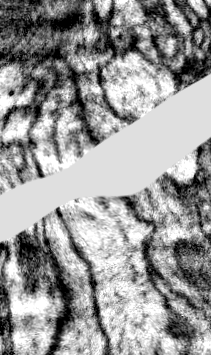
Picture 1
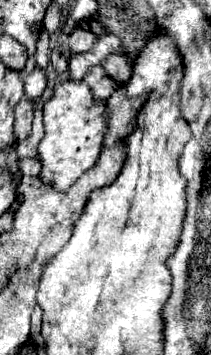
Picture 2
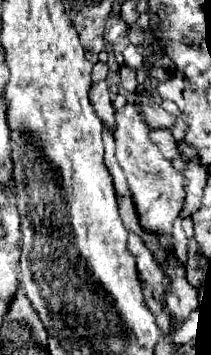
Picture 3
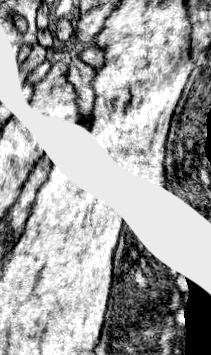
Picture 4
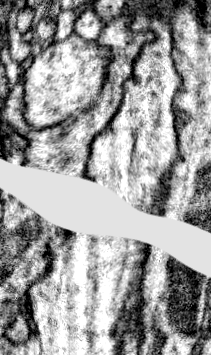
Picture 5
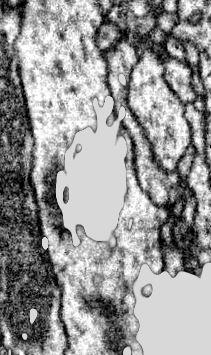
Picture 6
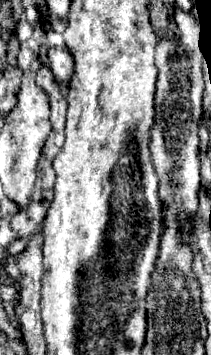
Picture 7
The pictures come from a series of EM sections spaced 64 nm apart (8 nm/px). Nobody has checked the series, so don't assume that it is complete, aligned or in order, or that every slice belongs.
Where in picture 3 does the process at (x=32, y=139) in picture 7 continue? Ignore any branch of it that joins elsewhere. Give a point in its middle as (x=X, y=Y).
(x=155, y=188)

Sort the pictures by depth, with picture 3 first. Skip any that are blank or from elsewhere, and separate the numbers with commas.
3, 7, 6, 4, 2, 5, 1

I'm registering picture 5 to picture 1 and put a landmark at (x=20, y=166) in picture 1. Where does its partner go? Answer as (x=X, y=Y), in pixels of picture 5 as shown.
(x=184, y=163)

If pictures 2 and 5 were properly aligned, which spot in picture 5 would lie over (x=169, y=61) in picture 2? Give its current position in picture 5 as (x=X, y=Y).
(x=158, y=9)

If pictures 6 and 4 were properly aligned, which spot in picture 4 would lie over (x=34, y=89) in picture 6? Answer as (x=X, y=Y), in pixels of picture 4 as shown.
(x=163, y=113)

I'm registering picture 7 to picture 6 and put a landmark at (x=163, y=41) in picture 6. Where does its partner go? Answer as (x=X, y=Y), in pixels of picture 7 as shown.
(x=7, y=65)

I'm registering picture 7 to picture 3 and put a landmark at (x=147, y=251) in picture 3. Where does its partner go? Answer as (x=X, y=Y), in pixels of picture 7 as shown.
(x=33, y=229)

